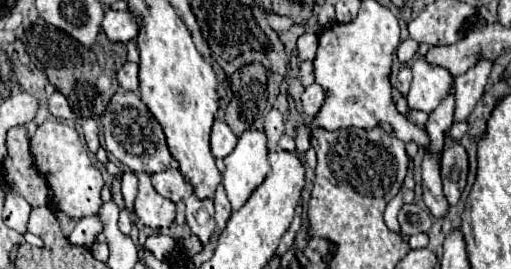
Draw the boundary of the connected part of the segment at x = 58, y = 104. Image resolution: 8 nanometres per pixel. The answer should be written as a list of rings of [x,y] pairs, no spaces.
[[[55,91],[51,97],[49,97],[49,101],[47,101],[47,107],[49,107],[49,113],[53,115],[53,117],[57,117],[57,119],[67,119],[67,115],[69,115],[69,105],[67,105],[67,99],[59,93],[59,91]]]

